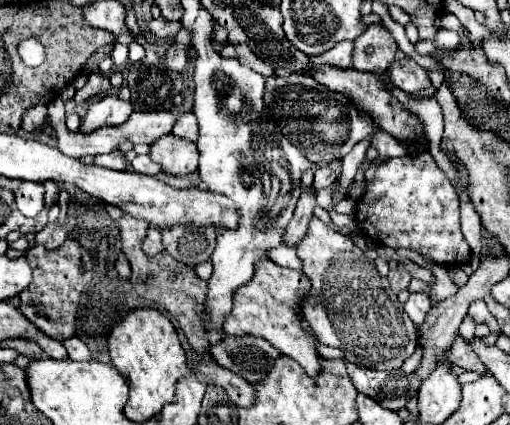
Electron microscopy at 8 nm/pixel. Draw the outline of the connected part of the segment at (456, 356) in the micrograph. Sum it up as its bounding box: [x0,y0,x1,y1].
[446,334,486,372]

